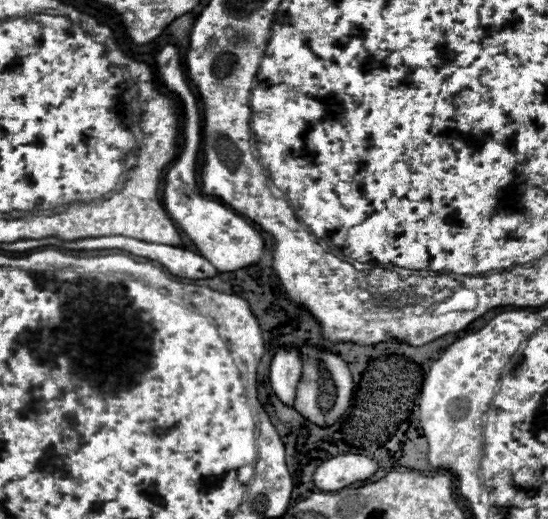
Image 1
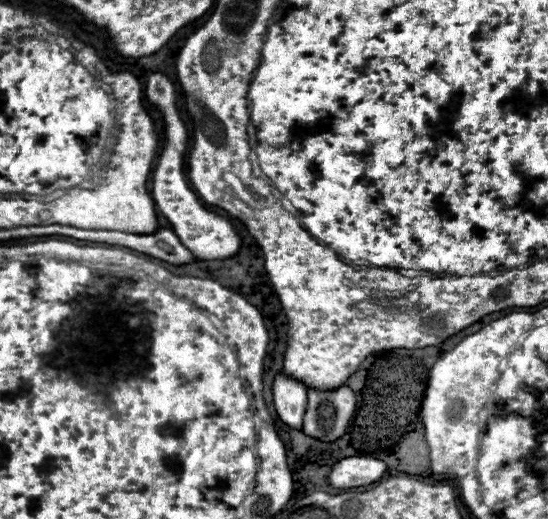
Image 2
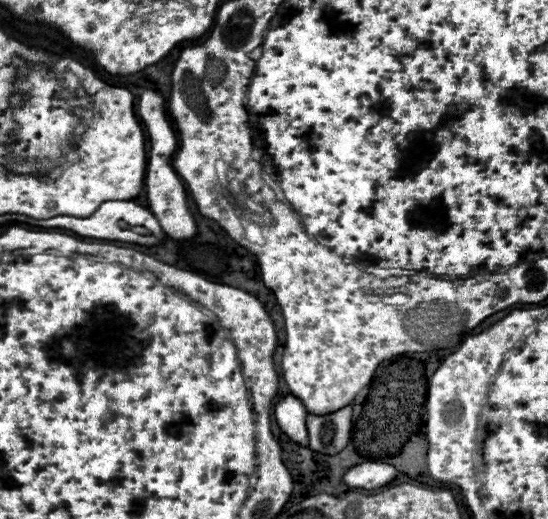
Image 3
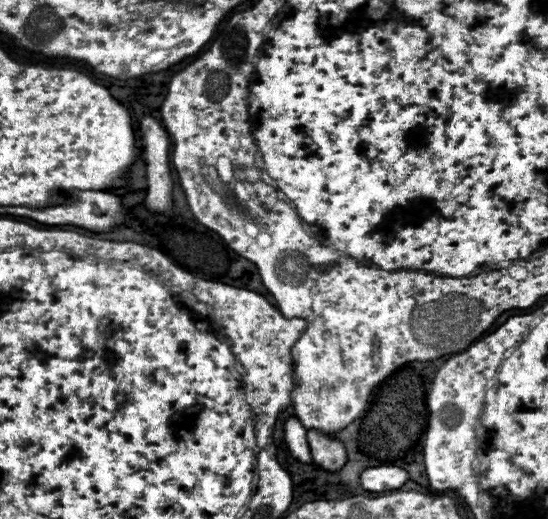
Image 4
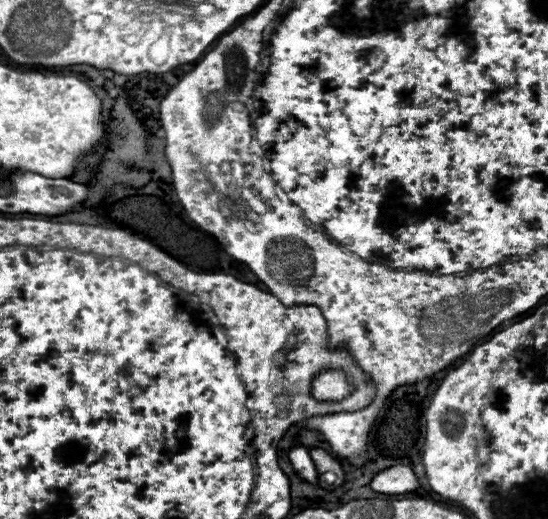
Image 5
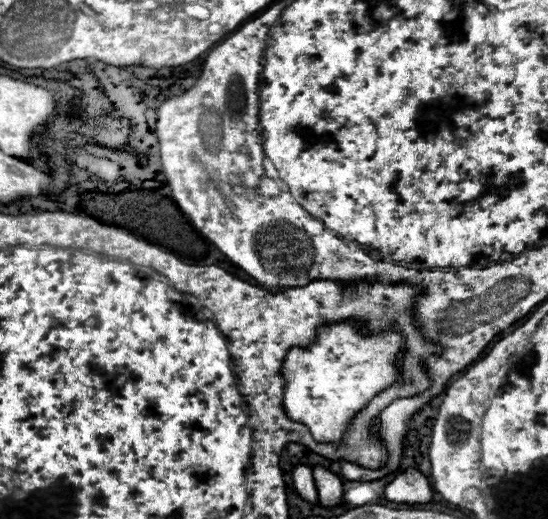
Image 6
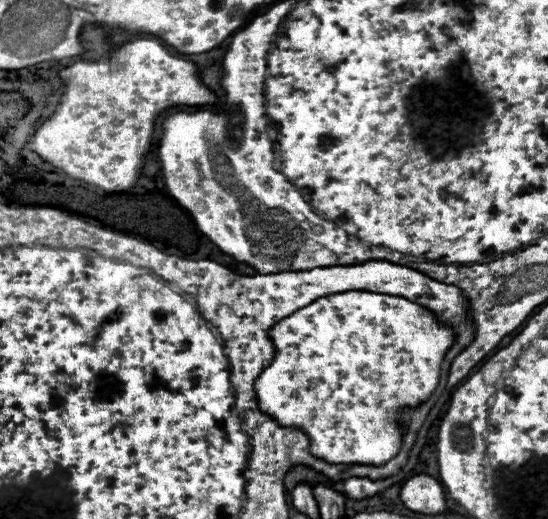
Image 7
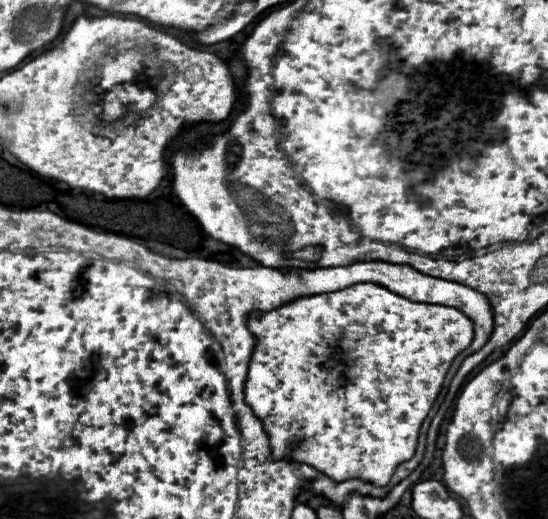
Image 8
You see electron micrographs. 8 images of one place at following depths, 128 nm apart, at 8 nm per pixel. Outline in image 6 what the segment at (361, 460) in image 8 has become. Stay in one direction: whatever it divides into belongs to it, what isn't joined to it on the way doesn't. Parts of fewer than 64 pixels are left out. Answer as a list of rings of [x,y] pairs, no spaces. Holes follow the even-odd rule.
[[[344,322],[344,324],[324,324],[324,326],[320,326],[318,328],[318,332],[316,332],[316,340],[314,340],[314,344],[310,346],[310,348],[298,348],[298,346],[294,346],[294,348],[290,348],[288,350],[288,354],[286,354],[286,358],[284,358],[284,362],[282,362],[282,378],[284,378],[284,410],[286,410],[286,414],[288,414],[288,418],[290,420],[294,420],[294,422],[302,422],[302,424],[306,424],[310,430],[312,430],[312,436],[318,440],[318,442],[340,442],[342,438],[344,438],[344,432],[348,430],[348,424],[350,424],[350,420],[378,394],[378,392],[382,392],[384,388],[388,388],[388,386],[392,386],[392,384],[396,384],[396,380],[402,376],[400,374],[400,368],[398,368],[398,354],[404,350],[404,346],[406,346],[406,338],[404,338],[404,334],[402,332],[398,332],[398,330],[388,330],[386,334],[382,334],[382,336],[378,336],[378,334],[370,334],[370,338],[366,338],[364,336],[366,334],[366,330],[362,328],[362,326],[358,326],[358,324],[354,324],[354,322]]]

